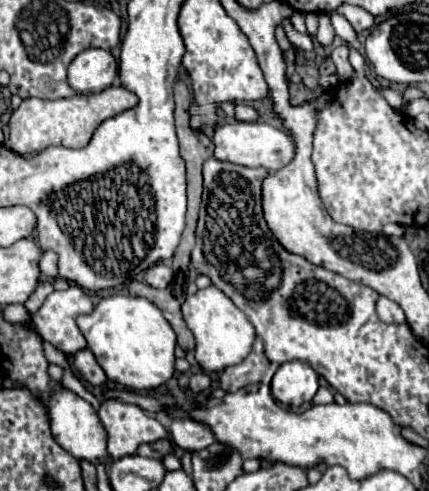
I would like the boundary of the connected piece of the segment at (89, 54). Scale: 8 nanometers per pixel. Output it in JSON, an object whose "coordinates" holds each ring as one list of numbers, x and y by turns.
{"coordinates":[[85,49,71,61,67,69,71,89,83,95,101,93,103,89,111,87,115,75,117,61,111,51,105,49]]}

